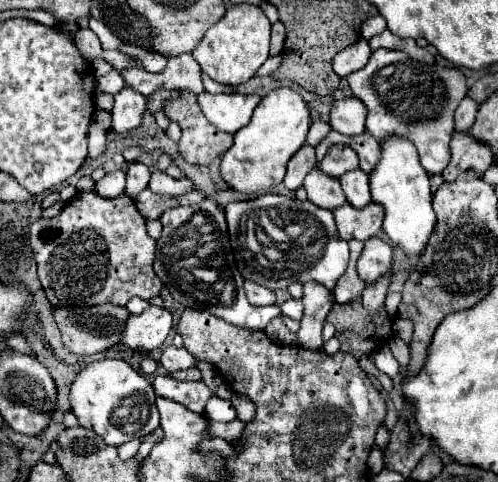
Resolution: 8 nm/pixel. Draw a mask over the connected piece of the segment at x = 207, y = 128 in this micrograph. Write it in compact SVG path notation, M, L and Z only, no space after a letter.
M180 90L179 93L176 100L164 106L164 112L182 128L182 138L178 142L180 154L188 162L210 164L232 146L232 134L220 132L202 116L196 104L196 94L188 90Z

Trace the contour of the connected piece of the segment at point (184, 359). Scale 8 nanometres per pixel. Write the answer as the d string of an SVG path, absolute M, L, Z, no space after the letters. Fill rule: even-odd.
M168 346L160 358L160 364L164 364L166 372L178 372L178 370L188 370L198 364L198 358L192 356L186 348L174 348Z

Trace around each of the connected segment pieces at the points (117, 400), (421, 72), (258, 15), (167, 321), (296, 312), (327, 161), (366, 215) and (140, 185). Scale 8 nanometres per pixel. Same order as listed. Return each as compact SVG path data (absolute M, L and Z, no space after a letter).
M104 358L104 360L96 360L90 362L74 380L72 384L72 412L76 414L76 418L80 420L80 426L94 430L98 436L102 436L102 440L110 446L120 446L124 442L130 440L142 440L144 436L152 434L158 426L160 426L160 416L154 404L156 396L154 396L154 388L152 384L138 372L134 370L128 362L124 360L116 360L116 358Z
M378 48L372 52L368 64L352 74L346 76L350 90L354 92L356 98L360 98L366 108L368 108L368 118L366 118L366 130L378 140L384 142L392 136L404 136L408 138L418 154L420 154L420 164L428 174L440 174L448 162L450 162L450 140L454 136L454 112L462 98L468 94L466 78L458 68L444 68L440 64L424 64L418 60L412 60L406 52L400 50L386 50Z
M232 4L226 14L206 32L200 44L192 50L192 56L200 64L202 72L208 74L214 82L244 84L268 60L270 26L272 24L260 6Z
M148 306L140 316L130 316L122 342L138 352L160 348L174 330L174 316L166 308Z
M294 298L288 300L288 302L284 302L280 306L280 310L282 310L282 314L286 314L292 320L300 320L302 318L302 302L300 300L294 300Z
M342 144L330 146L324 160L318 162L318 168L334 178L340 178L348 170L358 170L358 166L360 166L358 154L350 146L342 146Z
M346 202L334 210L334 218L336 218L338 236L342 236L342 240L356 238L364 242L382 230L384 210L376 202L370 202L364 208L352 208Z
M128 162L126 174L128 174L128 194L132 198L136 198L148 186L150 170L148 170L148 166L144 166L140 162Z

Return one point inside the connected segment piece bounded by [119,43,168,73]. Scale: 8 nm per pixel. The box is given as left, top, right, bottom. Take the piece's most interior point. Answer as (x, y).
(154, 63)

